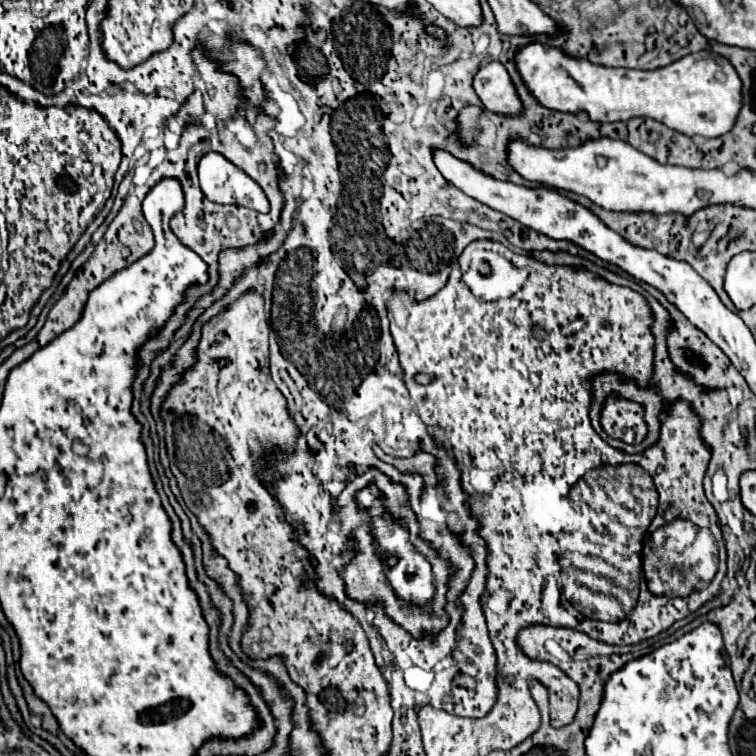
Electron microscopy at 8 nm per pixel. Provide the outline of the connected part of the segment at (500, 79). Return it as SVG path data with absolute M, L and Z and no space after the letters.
M497 61L483 65L473 77L473 89L479 95L485 109L495 113L511 113L517 115L521 111L521 101L515 93L515 87L505 71L505 67Z

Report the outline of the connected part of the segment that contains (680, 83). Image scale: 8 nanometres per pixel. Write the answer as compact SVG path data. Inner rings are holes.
M533 41L525 47L515 51L515 67L527 85L529 93L547 109L561 111L561 113L581 113L585 111L591 121L627 121L633 117L651 117L667 127L683 133L683 135L703 135L703 137L719 137L725 135L741 109L741 81L733 65L715 55L711 51L691 53L667 67L653 69L653 71L639 71L639 69L613 69L605 65L595 65L587 59L575 59L557 47L545 47L539 41Z

